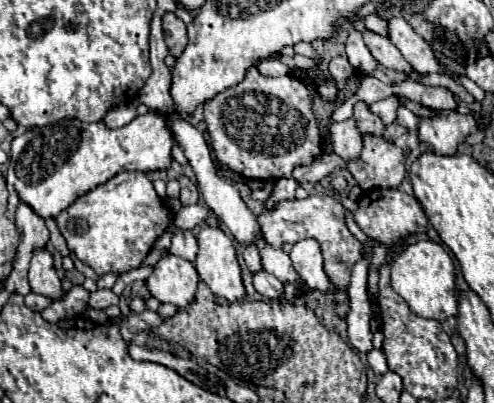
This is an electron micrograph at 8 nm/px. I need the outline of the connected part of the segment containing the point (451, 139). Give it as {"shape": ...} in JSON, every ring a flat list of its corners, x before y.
{"shape":[[440,110,438,116,422,118,418,124,418,138,436,154,452,156,458,144,466,140,468,134,478,130,474,116,460,114,456,110]]}

